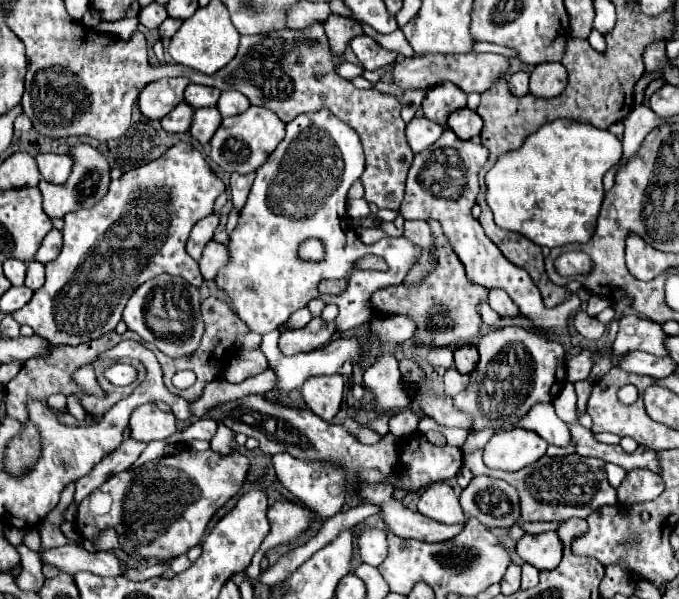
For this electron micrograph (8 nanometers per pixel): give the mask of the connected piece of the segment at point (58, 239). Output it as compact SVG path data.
M52 229L52 231L44 237L44 241L40 243L34 259L40 261L40 263L50 263L50 261L54 261L54 259L58 257L60 247L62 247L62 233L56 231L56 229Z

